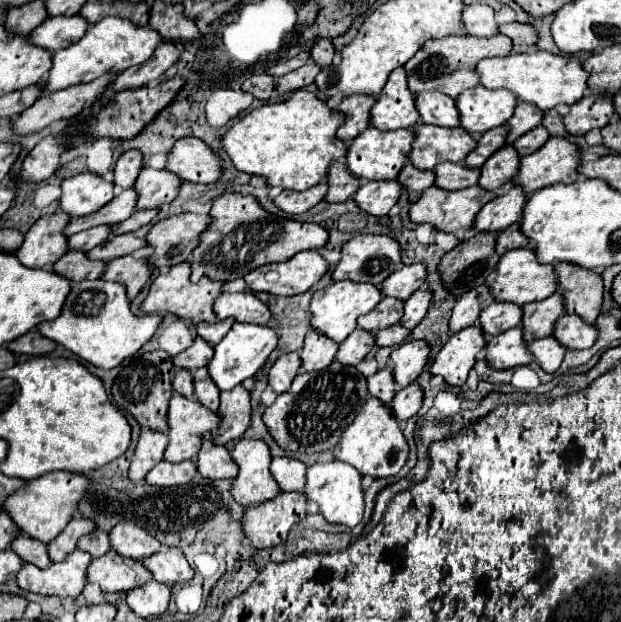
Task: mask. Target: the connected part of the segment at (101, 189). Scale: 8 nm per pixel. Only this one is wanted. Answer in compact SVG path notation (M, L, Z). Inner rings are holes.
M83 172L63 180L59 206L71 216L87 216L103 208L115 196L115 184L93 172Z

